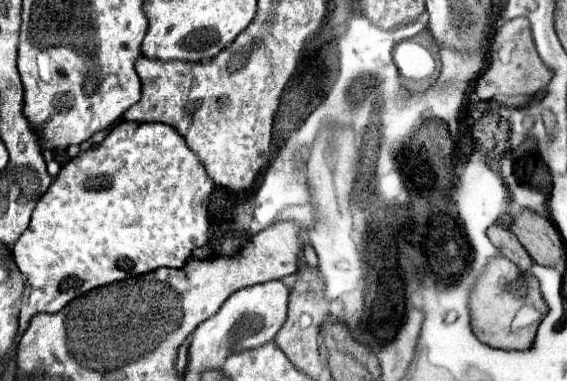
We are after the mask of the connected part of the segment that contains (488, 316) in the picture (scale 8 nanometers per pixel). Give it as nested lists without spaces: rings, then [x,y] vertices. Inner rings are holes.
[[[496,256],[488,262],[486,270],[478,276],[470,300],[470,326],[478,340],[488,346],[504,350],[524,350],[532,344],[534,332],[542,316],[546,314],[546,304],[538,290],[538,280],[528,272],[520,272],[504,256]],[[508,288],[514,288],[512,296],[504,296]]]

